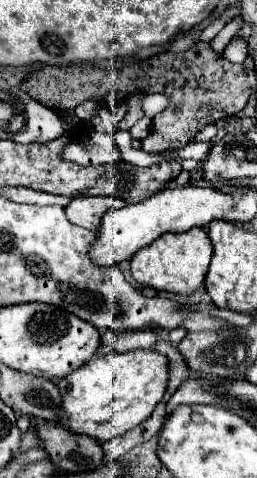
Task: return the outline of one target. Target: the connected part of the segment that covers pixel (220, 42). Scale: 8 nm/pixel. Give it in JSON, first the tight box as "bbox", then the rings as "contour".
{"bbox":[209,16,241,54],"contour":[[[235,16],[235,18],[233,18],[233,20],[231,20],[231,22],[229,22],[221,32],[219,32],[213,40],[211,40],[211,44],[209,44],[209,46],[211,46],[211,50],[213,50],[213,52],[217,52],[217,54],[219,54],[219,52],[223,52],[223,50],[225,50],[225,46],[231,42],[231,38],[237,34],[239,26],[241,26],[241,24],[239,24],[239,16]]]}

